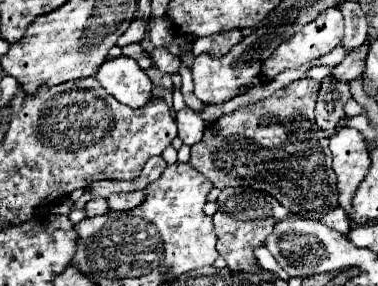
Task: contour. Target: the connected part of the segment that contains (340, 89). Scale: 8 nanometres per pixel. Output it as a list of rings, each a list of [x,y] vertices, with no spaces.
[[[326,76],[320,84],[320,94],[316,102],[316,124],[324,130],[326,138],[336,134],[336,126],[344,116],[344,104],[352,98],[348,82],[332,82]]]

